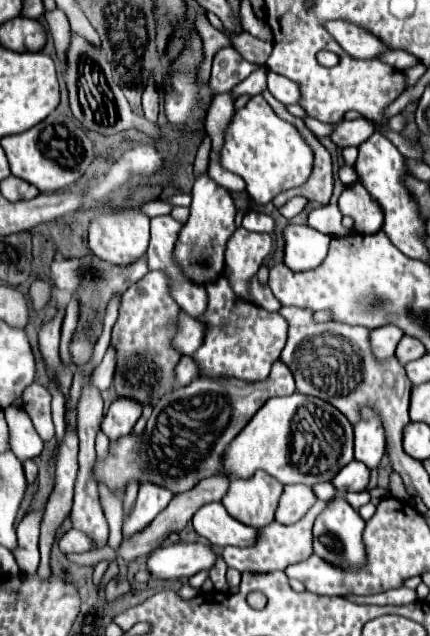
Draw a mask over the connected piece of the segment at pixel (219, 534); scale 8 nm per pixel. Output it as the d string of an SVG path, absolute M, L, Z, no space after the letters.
M208 503L200 507L194 515L194 529L218 549L228 545L252 547L258 537L258 529L252 529L230 517L222 503Z

